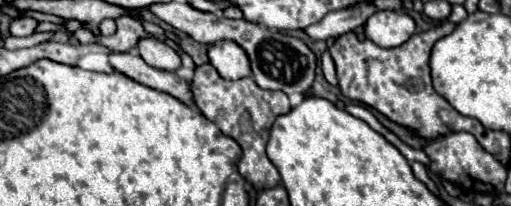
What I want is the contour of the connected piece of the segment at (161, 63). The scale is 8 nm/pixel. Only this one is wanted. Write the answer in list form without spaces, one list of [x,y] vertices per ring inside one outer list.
[[[142,39],[138,43],[138,49],[140,49],[140,57],[156,69],[176,71],[182,65],[180,55],[172,47],[168,47],[166,43],[162,43],[158,39]]]

